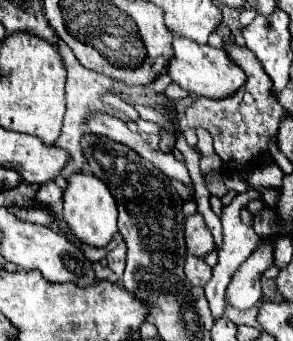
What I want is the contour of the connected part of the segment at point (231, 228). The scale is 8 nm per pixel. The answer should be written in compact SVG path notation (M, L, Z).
M249 188L247 192L242 195L236 195L234 201L222 209L222 215L220 215L220 221L222 221L222 233L224 233L224 241L222 241L222 247L218 249L218 263L212 267L212 277L210 281L204 285L204 291L206 291L206 299L210 303L210 309L214 313L214 317L218 319L222 313L224 313L224 307L226 307L226 301L224 301L224 295L226 295L226 287L232 279L232 273L248 259L250 251L254 251L254 247L258 245L260 237L254 233L252 227L246 227L242 221L240 221L240 209L252 201L252 199L261 200L260 193L254 189Z

